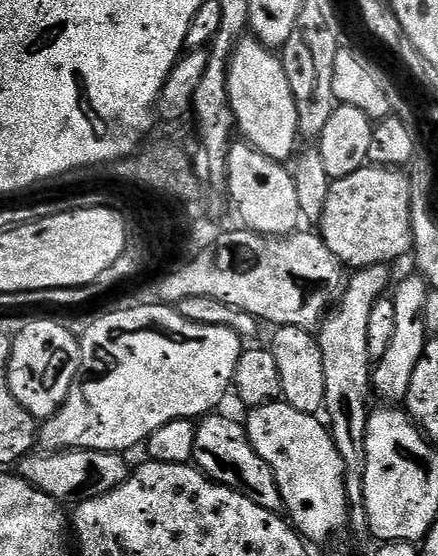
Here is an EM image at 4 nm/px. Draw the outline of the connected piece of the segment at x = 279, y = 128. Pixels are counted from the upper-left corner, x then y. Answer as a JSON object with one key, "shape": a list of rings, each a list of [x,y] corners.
{"shape":[[[243,37],[230,57],[226,87],[237,129],[240,134],[242,130],[246,137],[243,139],[264,156],[283,164],[289,163],[289,158],[295,157],[294,145],[300,142],[300,135],[297,104],[281,57],[271,47],[262,45],[257,38]]]}

